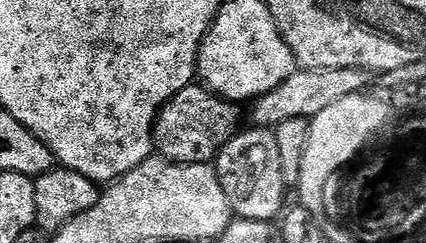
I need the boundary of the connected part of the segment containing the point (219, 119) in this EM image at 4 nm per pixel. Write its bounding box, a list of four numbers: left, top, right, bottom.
[153,85,239,164]

